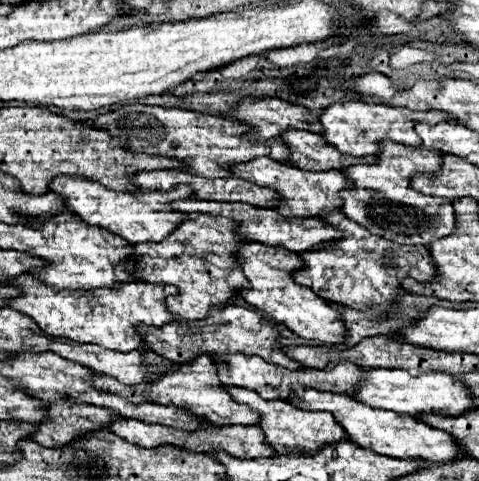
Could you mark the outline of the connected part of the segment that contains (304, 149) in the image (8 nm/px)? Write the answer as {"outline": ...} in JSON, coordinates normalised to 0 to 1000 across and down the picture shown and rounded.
{"outline":[[[608,270],[591,279],[599,304],[608,304],[608,341],[633,353],[653,353],[653,358],[687,358],[687,353],[720,353],[741,341],[783,341],[783,324],[758,324],[758,328],[733,328],[729,320],[712,320],[678,295],[666,279],[649,274],[620,274]]]}

